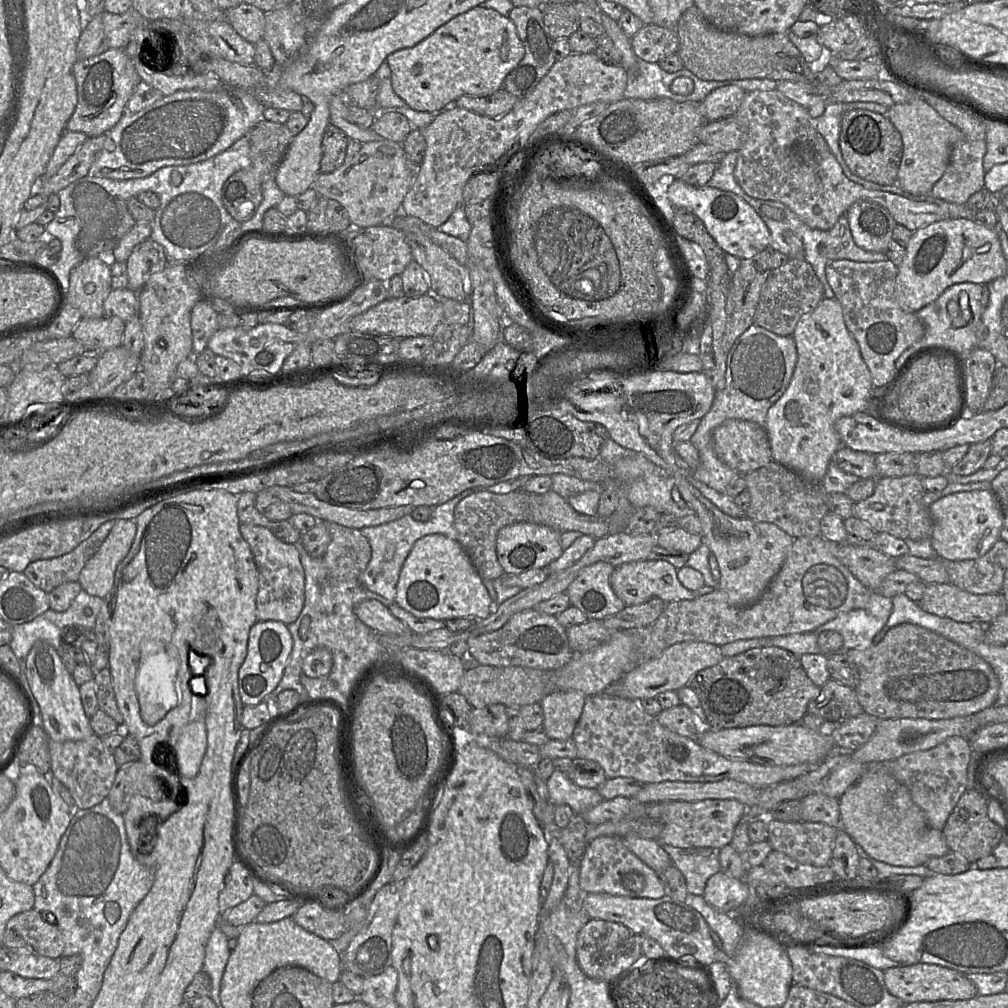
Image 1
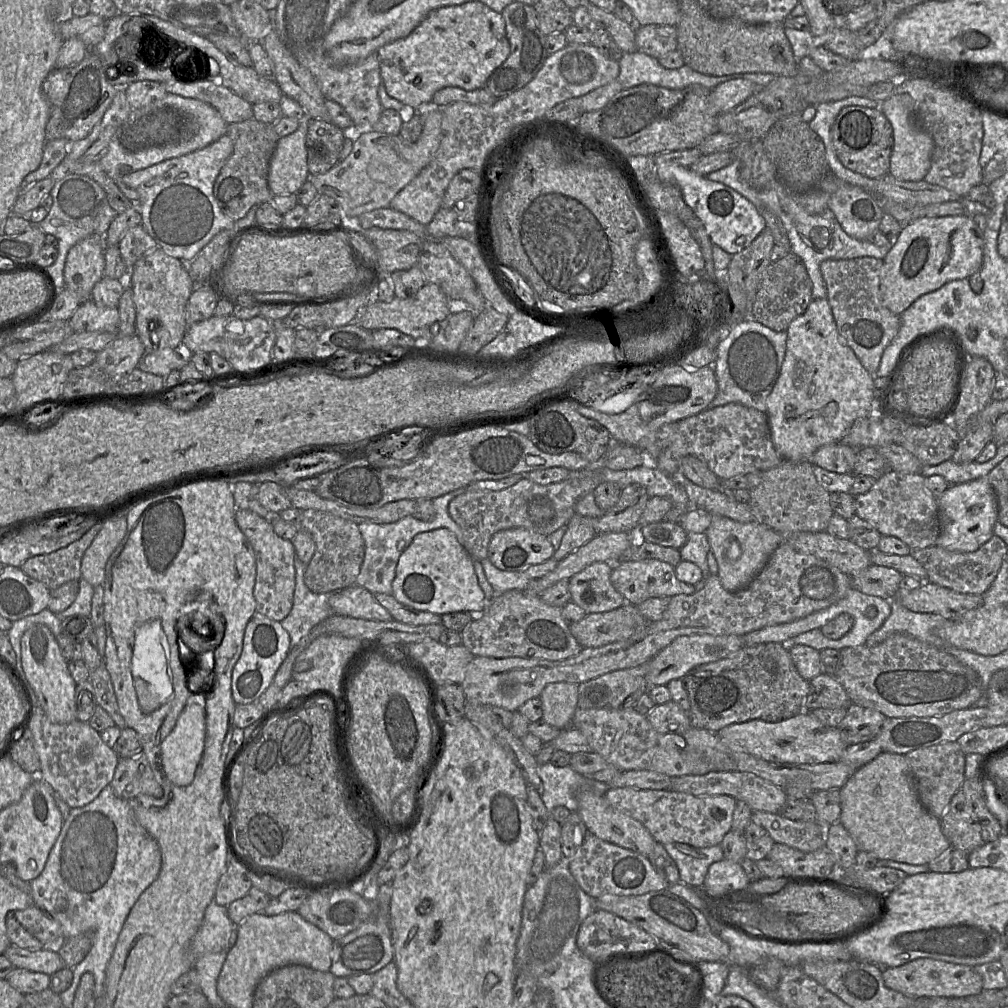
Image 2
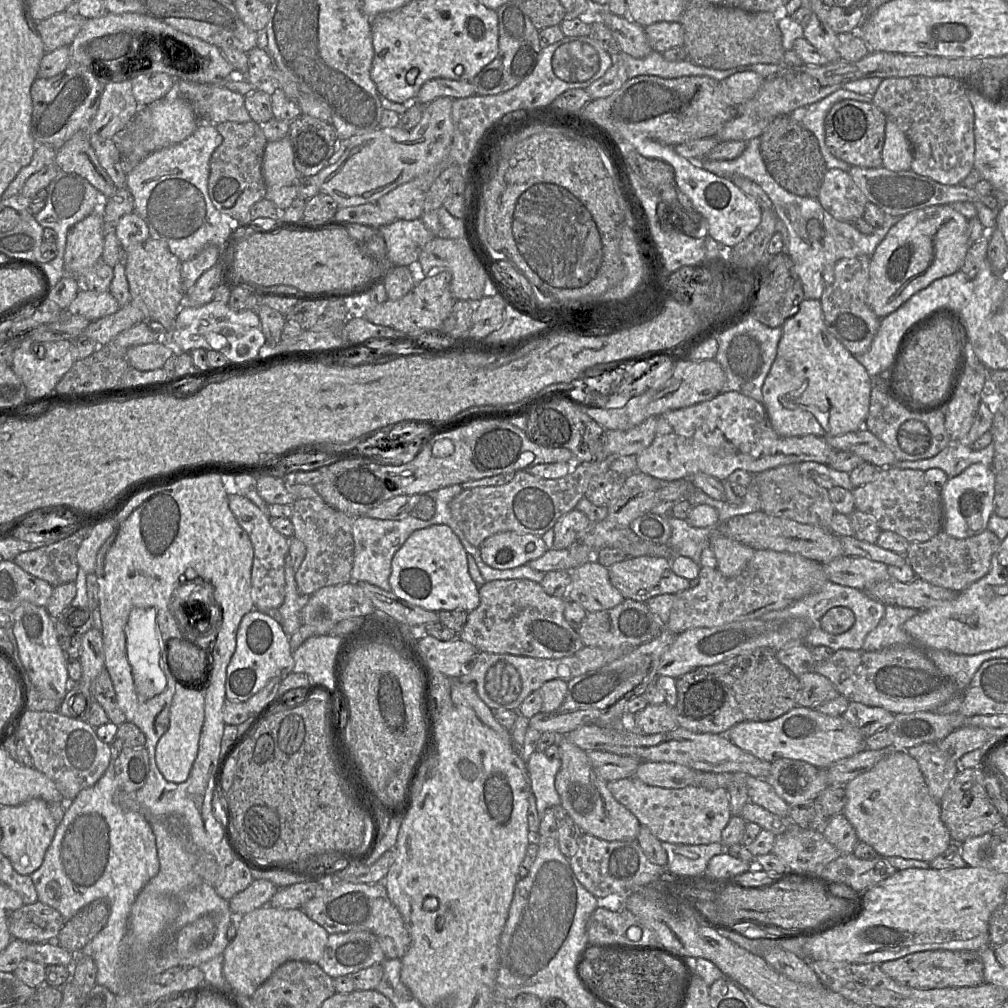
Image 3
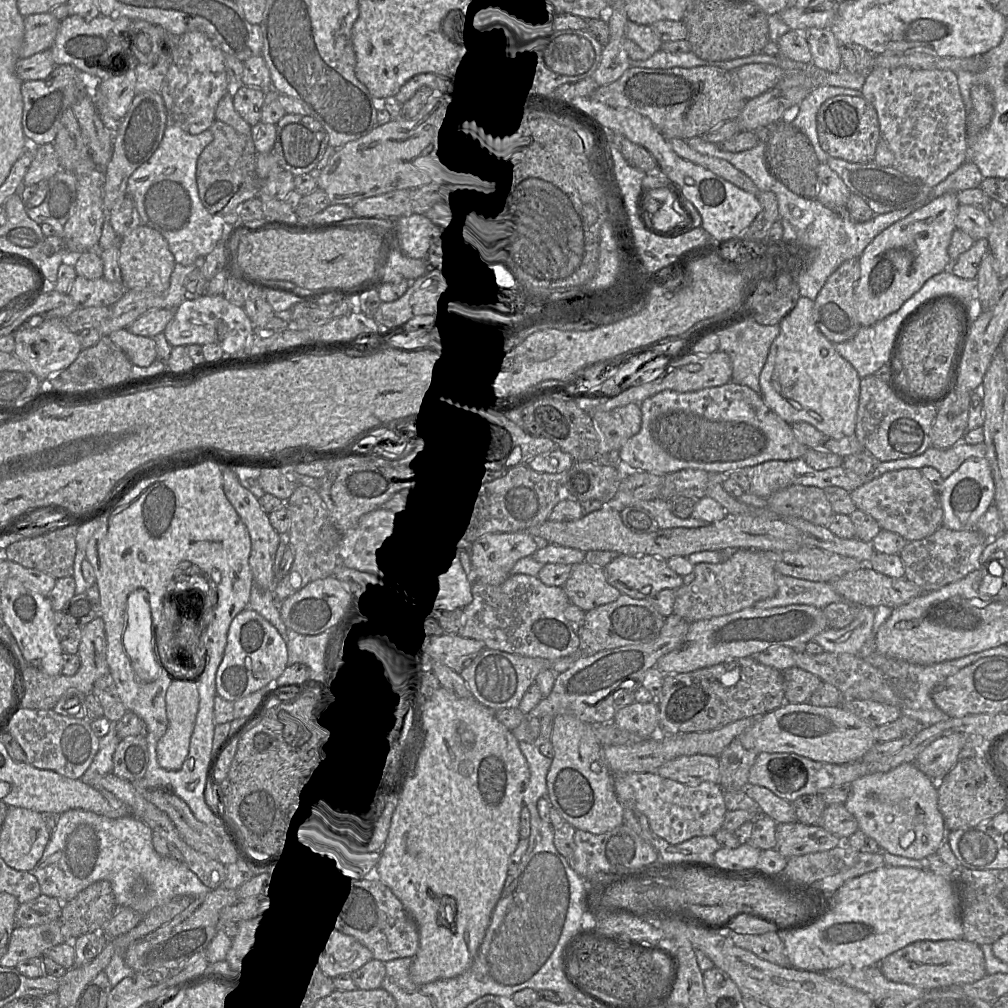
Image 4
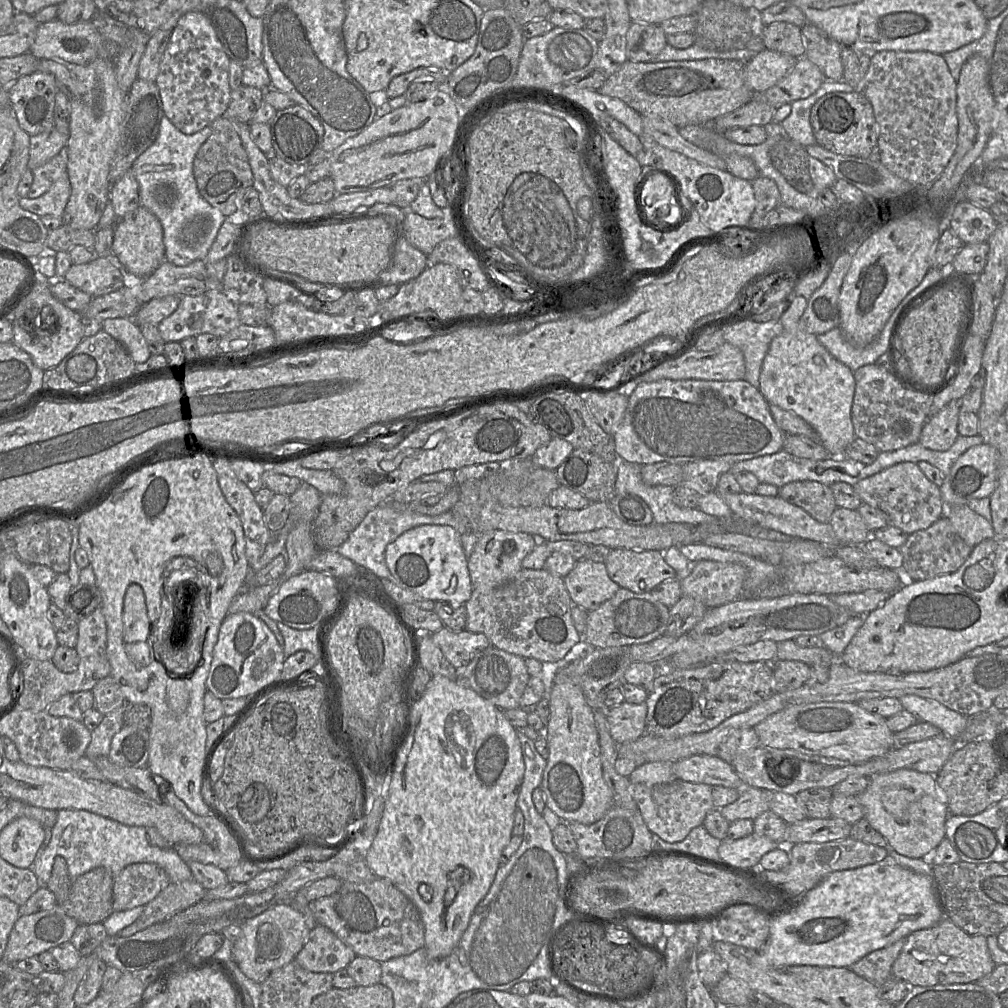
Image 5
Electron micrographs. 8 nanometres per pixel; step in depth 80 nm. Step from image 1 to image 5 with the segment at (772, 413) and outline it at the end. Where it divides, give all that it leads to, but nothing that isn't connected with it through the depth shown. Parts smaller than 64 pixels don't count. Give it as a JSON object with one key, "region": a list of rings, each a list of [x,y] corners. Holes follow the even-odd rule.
{"region":[[[796,295],[781,315],[779,321],[783,326],[783,332],[770,342],[761,367],[759,390],[769,404],[793,411],[807,421],[818,432],[822,445],[832,456],[844,456],[845,450],[856,438],[852,422],[852,404],[855,393],[854,373],[829,353],[819,342],[817,335],[800,327],[800,319],[807,303],[805,297]]]}

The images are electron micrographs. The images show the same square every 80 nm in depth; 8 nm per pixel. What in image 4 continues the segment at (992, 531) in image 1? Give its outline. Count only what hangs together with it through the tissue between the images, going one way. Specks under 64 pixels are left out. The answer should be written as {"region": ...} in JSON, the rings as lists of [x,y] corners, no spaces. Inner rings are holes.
{"region":[[[986,457],[970,458],[949,477],[944,479],[940,491],[943,509],[942,524],[954,531],[975,529],[976,523],[994,503],[995,484]]]}

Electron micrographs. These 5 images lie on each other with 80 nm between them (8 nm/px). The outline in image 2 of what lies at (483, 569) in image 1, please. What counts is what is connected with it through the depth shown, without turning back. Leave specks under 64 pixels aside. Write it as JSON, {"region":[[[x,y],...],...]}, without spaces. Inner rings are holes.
{"region":[[[523,476],[514,485],[503,490],[476,489],[453,498],[448,506],[450,517],[463,535],[463,547],[473,560],[488,556],[492,535],[509,528],[525,528],[548,536],[566,523],[576,513],[575,504],[581,498],[578,478],[566,478],[559,482],[541,485]]]}

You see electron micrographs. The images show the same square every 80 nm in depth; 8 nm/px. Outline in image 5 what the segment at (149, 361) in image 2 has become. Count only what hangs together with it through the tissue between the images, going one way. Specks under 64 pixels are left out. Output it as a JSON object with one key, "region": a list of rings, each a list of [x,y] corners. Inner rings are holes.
{"region":[[[133,317],[108,318],[103,321],[103,330],[121,343],[136,363],[144,363],[152,355]]]}

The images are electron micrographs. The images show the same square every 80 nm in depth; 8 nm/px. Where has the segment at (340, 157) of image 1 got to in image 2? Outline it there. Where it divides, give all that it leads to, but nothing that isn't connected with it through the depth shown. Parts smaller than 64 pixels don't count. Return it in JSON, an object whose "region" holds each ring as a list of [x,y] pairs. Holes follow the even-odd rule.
{"region":[[[317,118],[309,120],[306,148],[310,176],[326,173],[339,162],[344,140],[339,127]]]}

